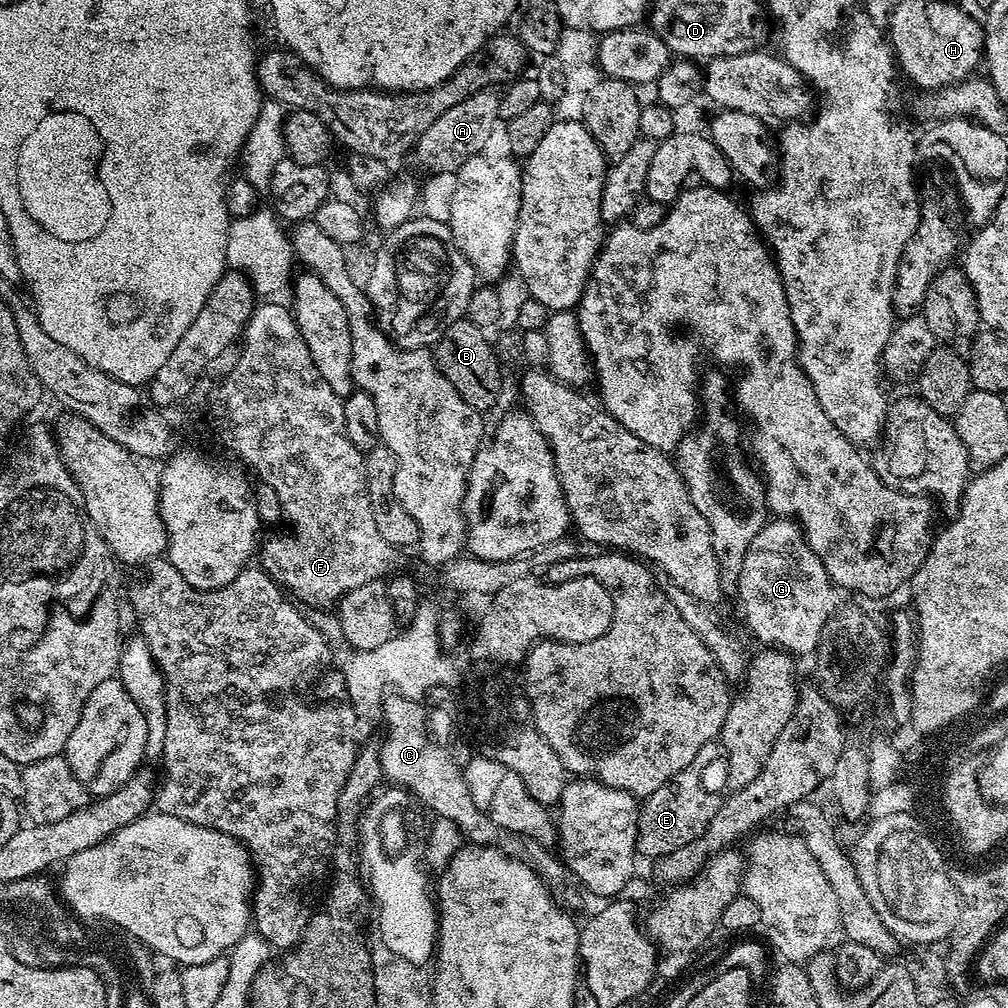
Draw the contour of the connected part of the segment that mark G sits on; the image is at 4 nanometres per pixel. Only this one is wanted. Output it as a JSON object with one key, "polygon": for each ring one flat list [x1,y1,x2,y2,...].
{"polygon":[[774,518,754,536,739,575,737,595,744,602,744,616,751,632,763,645,792,656,811,655,820,632,838,607,836,587,821,559,805,540,797,522]]}

